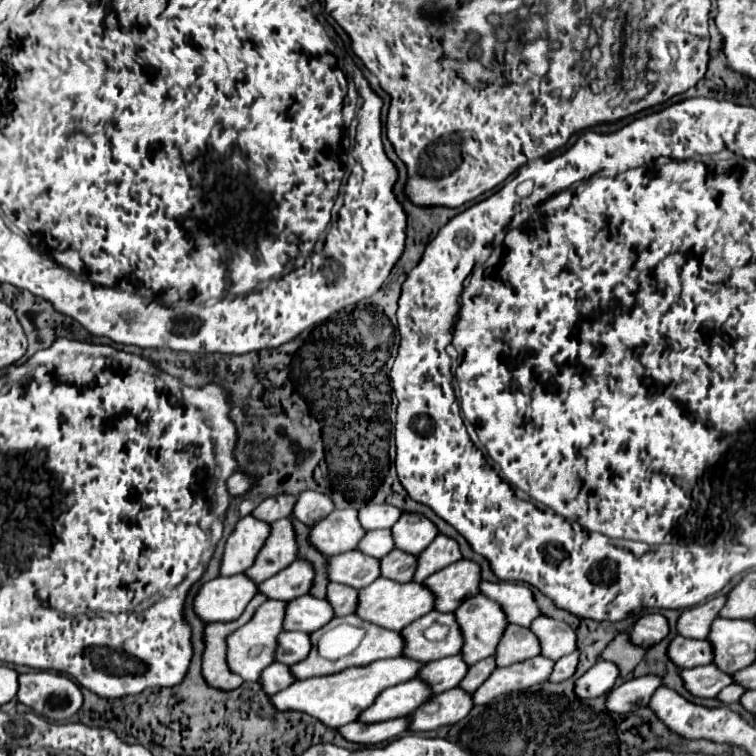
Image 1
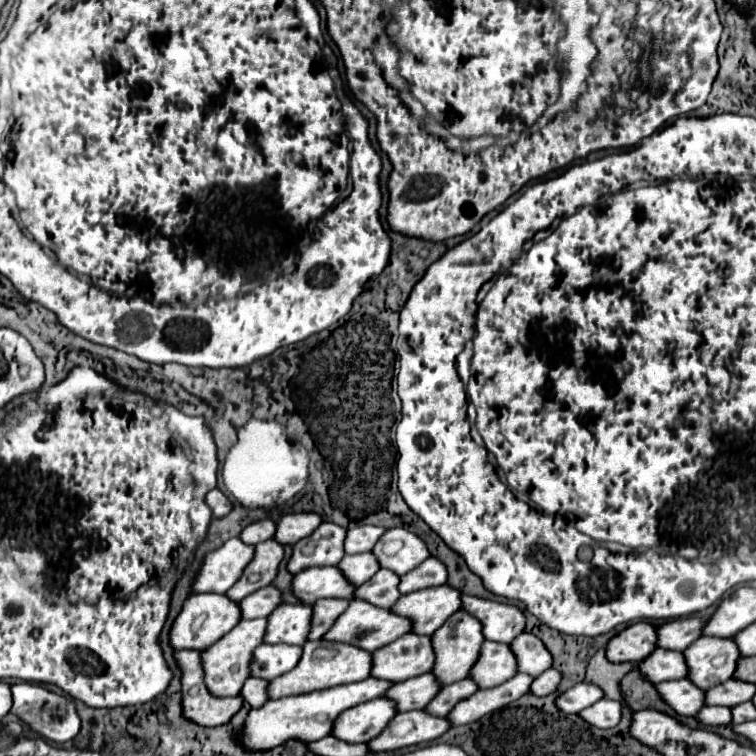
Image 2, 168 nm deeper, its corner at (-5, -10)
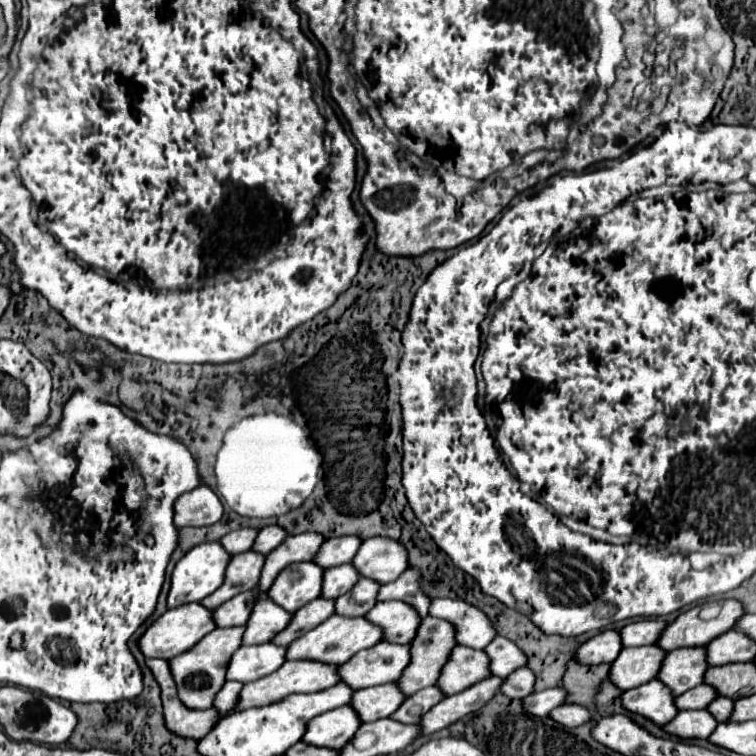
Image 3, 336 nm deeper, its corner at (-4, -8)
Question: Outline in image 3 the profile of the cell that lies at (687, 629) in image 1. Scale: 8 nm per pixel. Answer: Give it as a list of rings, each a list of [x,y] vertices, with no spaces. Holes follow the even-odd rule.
[[[640,620],[640,622],[628,624],[620,630],[622,646],[656,644],[664,628],[666,628],[666,622],[660,622],[660,620]]]

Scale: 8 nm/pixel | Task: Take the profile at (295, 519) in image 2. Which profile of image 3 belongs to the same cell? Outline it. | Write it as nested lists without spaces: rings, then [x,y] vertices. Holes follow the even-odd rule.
[[[266,526],[266,528],[262,528],[262,530],[258,532],[252,550],[254,550],[254,552],[262,552],[262,554],[266,556],[266,554],[270,554],[284,538],[286,538],[286,532],[284,532],[282,528],[278,528],[278,526]]]

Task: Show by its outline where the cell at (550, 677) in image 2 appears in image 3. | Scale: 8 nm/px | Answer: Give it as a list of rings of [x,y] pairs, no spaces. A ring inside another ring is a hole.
[[[522,666],[504,678],[500,692],[508,698],[524,698],[532,692],[532,688],[534,688],[534,674],[526,666]]]

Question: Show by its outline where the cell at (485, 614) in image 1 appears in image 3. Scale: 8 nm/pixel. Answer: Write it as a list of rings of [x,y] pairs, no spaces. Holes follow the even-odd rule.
[[[426,616],[418,628],[418,636],[414,636],[414,640],[410,642],[410,664],[408,664],[408,668],[404,668],[402,676],[396,682],[402,688],[402,692],[406,692],[406,696],[412,696],[414,692],[418,692],[426,686],[434,686],[440,676],[440,670],[446,664],[454,646],[456,646],[456,642],[454,642],[452,624]]]

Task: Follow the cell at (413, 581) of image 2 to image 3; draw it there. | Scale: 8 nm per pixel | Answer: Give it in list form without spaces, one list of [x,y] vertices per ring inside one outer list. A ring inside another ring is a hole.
[[[408,568],[394,582],[388,582],[388,584],[380,586],[378,602],[384,602],[384,600],[402,600],[402,602],[410,604],[412,608],[416,608],[418,616],[424,618],[428,614],[430,598],[424,596],[418,578],[420,578],[420,574],[414,568]]]

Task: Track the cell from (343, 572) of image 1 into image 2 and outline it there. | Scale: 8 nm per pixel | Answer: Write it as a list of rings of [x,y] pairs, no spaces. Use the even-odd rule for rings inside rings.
[[[307,568],[295,574],[293,592],[303,604],[313,604],[319,598],[355,598],[357,586],[347,580],[339,568]]]

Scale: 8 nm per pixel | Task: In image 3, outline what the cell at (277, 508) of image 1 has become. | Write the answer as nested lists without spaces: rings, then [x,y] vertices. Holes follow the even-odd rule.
[[[254,528],[234,530],[234,532],[226,534],[226,536],[222,536],[220,544],[222,544],[222,548],[226,548],[226,552],[230,552],[232,556],[234,556],[234,554],[242,554],[242,552],[246,552],[246,550],[252,548],[256,534],[258,534],[258,530],[254,530]]]

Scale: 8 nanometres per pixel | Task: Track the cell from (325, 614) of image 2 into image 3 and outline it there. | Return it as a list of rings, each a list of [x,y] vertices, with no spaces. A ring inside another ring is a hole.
[[[322,598],[312,600],[294,612],[294,620],[290,620],[290,626],[278,632],[272,644],[288,646],[290,640],[306,634],[310,628],[316,628],[318,624],[322,624],[322,620],[326,620],[326,616],[332,616],[332,614],[334,614],[334,600],[322,600]]]

